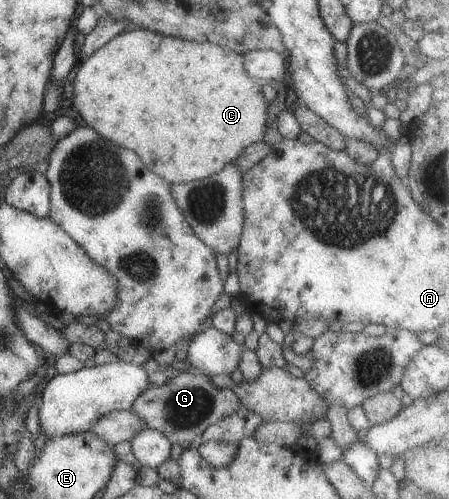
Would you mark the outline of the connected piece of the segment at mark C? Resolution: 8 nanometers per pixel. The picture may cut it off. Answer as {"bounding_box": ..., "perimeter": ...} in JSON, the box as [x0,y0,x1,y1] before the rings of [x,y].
{"bounding_box":[73,29,270,183],"perimeter":[[[136,29],[136,30],[129,30],[115,36],[110,42],[107,42],[105,46],[103,46],[100,50],[97,50],[94,54],[91,54],[89,58],[85,62],[80,62],[81,66],[77,69],[77,76],[75,79],[74,84],[74,96],[73,96],[73,105],[78,110],[81,118],[85,120],[87,126],[89,128],[93,128],[99,136],[103,137],[105,140],[111,141],[113,144],[117,144],[117,146],[121,148],[131,148],[131,150],[135,150],[135,154],[137,156],[141,156],[141,160],[143,160],[142,164],[147,164],[149,168],[151,168],[151,172],[155,172],[157,176],[160,178],[165,178],[167,182],[179,182],[179,183],[187,183],[189,181],[201,180],[205,179],[213,174],[218,174],[227,166],[227,164],[235,163],[235,160],[241,156],[241,154],[251,145],[254,143],[262,142],[265,136],[267,128],[267,122],[269,122],[269,116],[267,114],[267,110],[270,104],[263,98],[262,94],[262,86],[263,83],[255,80],[255,78],[251,78],[251,76],[247,76],[247,72],[245,72],[245,68],[243,67],[243,55],[239,55],[238,53],[226,50],[221,48],[221,46],[203,42],[203,43],[195,43],[195,42],[187,42],[185,40],[181,40],[179,38],[171,38],[171,36],[161,36],[158,33],[152,33],[151,31],[147,31],[146,29]]]}

